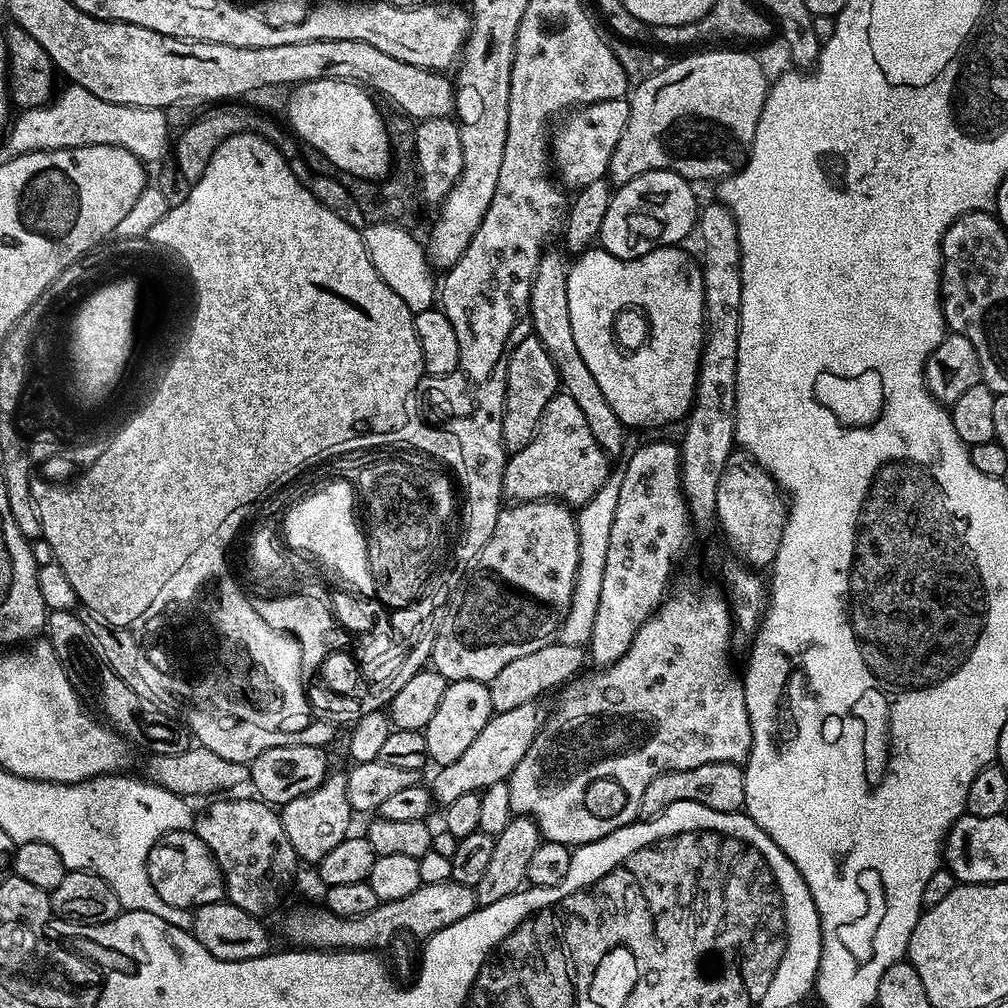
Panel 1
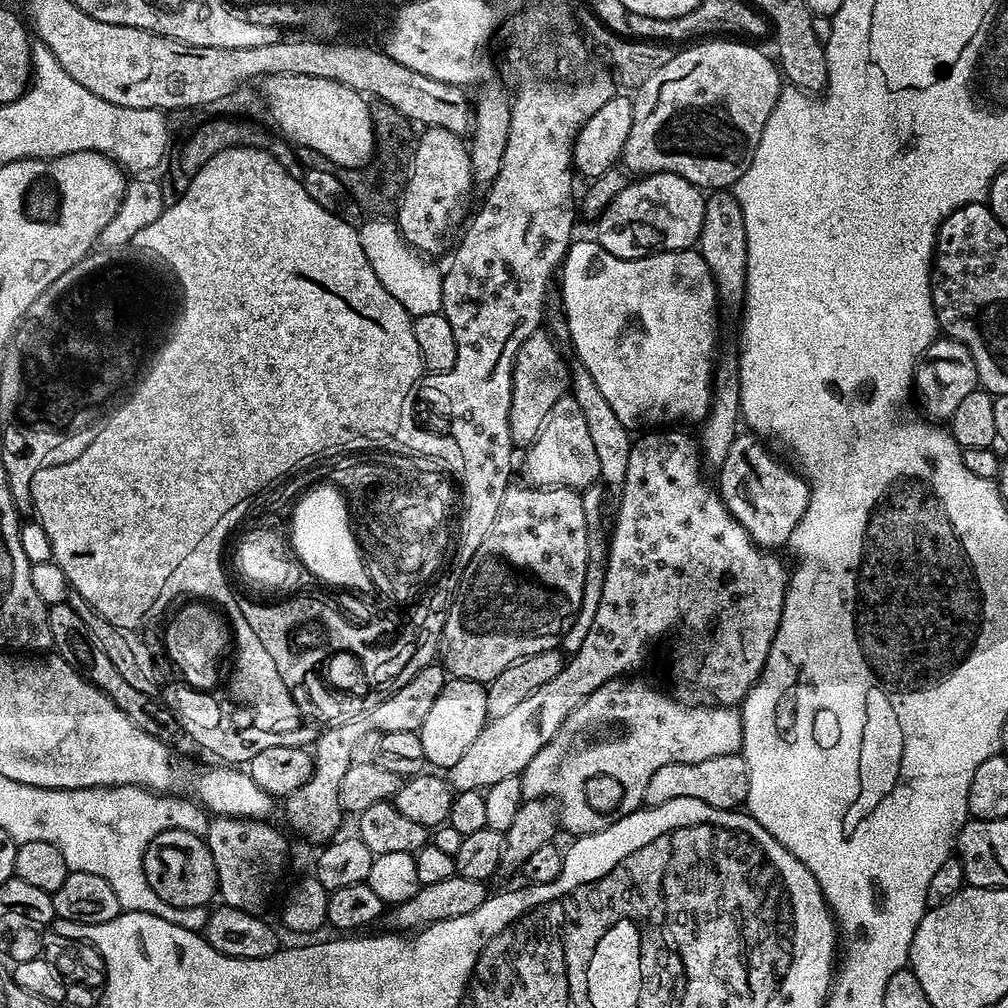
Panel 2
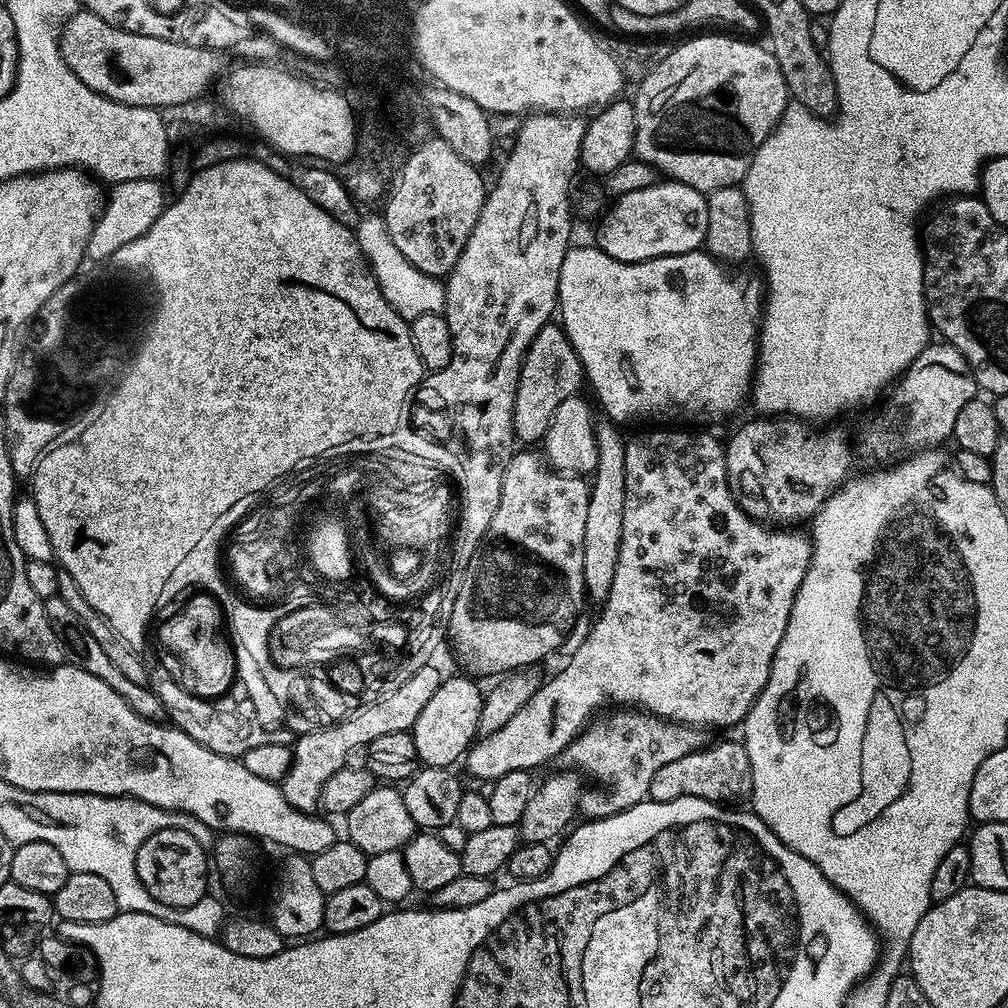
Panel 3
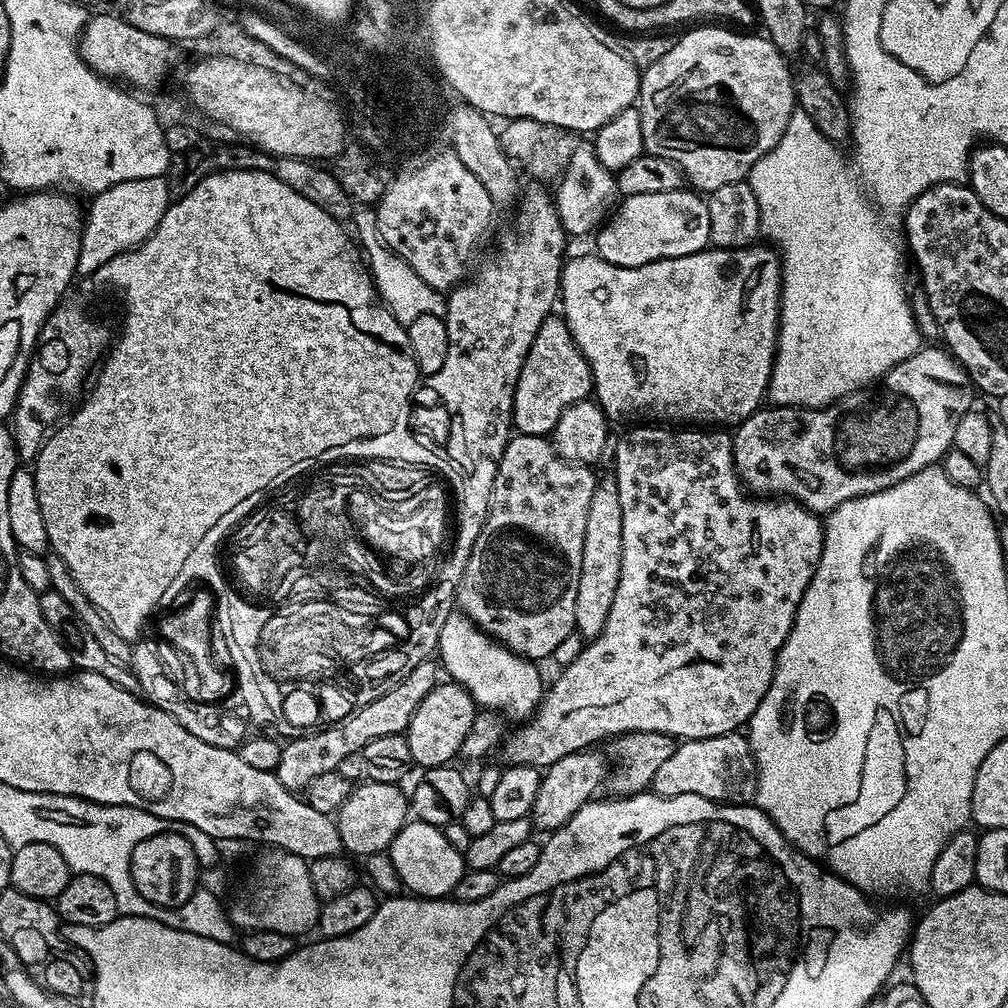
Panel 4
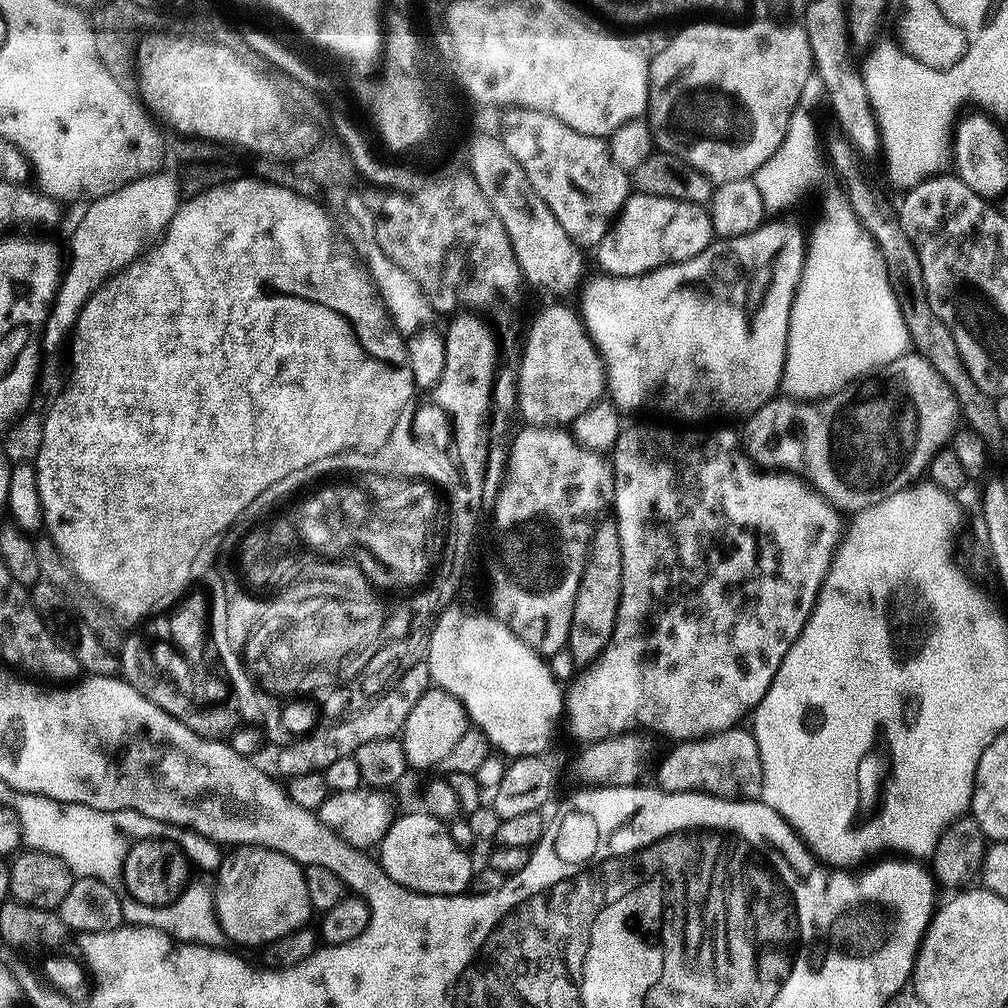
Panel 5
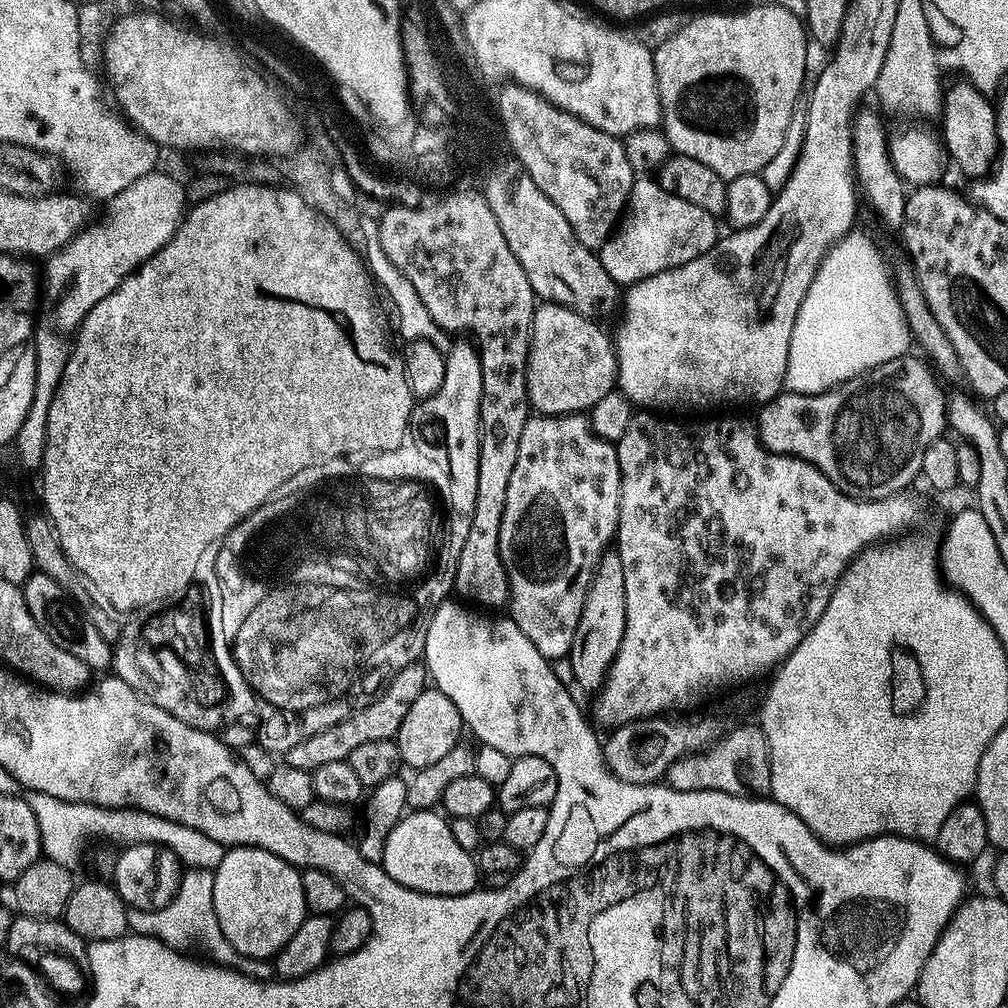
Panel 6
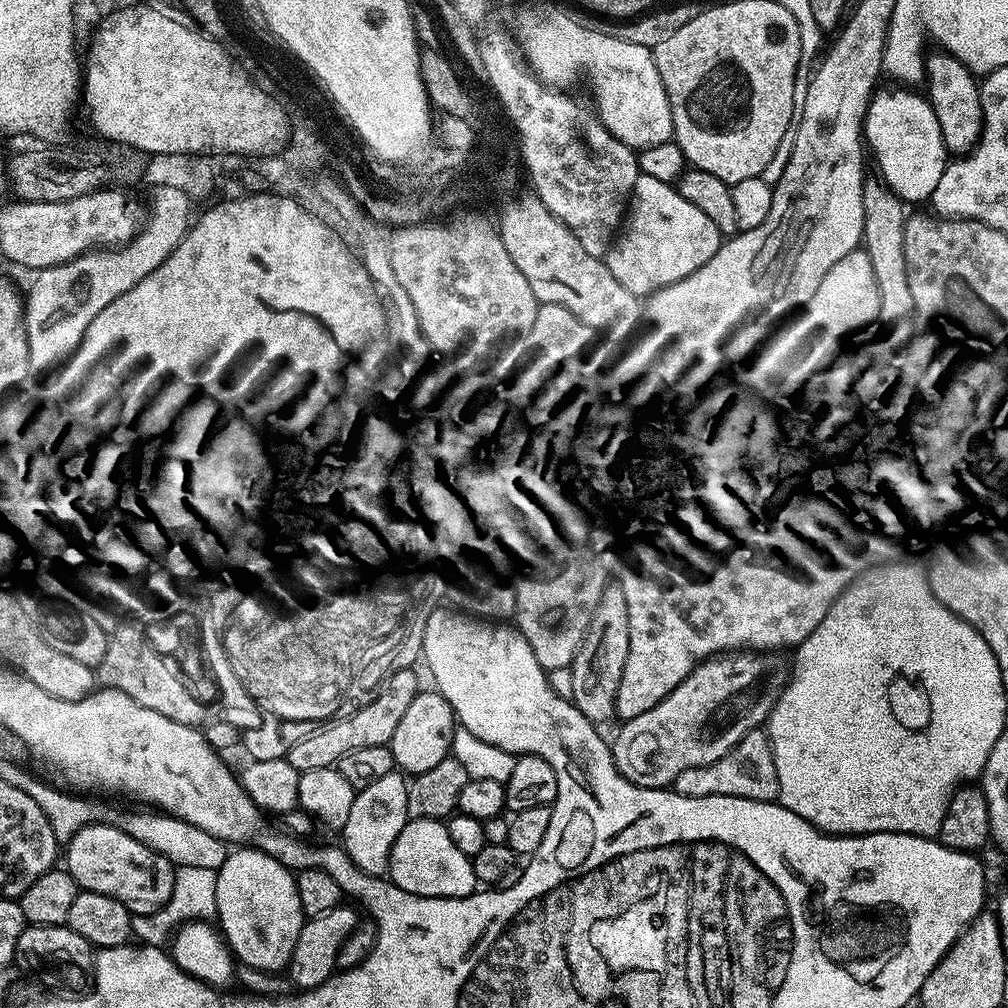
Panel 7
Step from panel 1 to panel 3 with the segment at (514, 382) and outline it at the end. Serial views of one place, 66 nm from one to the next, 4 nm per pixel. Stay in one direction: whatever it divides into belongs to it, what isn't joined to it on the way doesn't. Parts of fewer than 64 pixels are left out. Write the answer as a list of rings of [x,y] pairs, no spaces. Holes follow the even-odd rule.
[[[556,322],[544,324],[530,342],[524,361],[520,364],[513,406],[515,439],[519,443],[521,440],[524,446],[539,445],[554,418],[554,410],[558,410],[566,398],[577,395],[581,391],[580,383],[583,385],[585,380],[584,367],[580,365],[578,354],[573,350],[563,327]]]

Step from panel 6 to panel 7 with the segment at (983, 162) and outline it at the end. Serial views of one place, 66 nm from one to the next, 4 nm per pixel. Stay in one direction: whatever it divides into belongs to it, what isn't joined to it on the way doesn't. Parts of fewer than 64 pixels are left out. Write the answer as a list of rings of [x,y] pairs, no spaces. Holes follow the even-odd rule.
[[[943,50],[929,51],[924,56],[924,74],[928,92],[928,105],[934,110],[934,118],[938,118],[938,126],[942,130],[944,146],[952,154],[967,154],[980,141],[980,127],[984,124],[984,116],[980,106],[980,85],[977,77],[958,58]]]

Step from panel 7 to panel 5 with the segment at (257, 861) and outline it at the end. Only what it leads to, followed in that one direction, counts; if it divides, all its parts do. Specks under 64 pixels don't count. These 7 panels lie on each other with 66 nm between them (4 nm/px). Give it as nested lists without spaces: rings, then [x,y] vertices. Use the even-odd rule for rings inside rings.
[[[233,847],[215,873],[214,893],[216,917],[226,938],[244,948],[263,949],[278,938],[305,927],[314,916],[310,894],[306,894],[304,868],[278,850]]]

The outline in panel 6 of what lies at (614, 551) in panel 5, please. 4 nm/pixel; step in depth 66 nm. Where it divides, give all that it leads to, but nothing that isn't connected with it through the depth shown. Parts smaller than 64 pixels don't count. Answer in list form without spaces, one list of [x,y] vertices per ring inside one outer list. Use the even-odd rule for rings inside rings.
[[[615,550],[605,551],[600,557],[596,573],[586,594],[586,602],[582,602],[582,614],[578,618],[578,628],[574,630],[574,642],[566,657],[566,664],[572,667],[572,676],[576,684],[584,692],[595,694],[599,692],[608,677],[610,666],[618,654],[618,646],[622,646],[622,634],[626,630],[626,582],[624,581],[624,567],[620,553]]]

